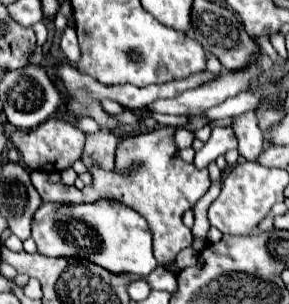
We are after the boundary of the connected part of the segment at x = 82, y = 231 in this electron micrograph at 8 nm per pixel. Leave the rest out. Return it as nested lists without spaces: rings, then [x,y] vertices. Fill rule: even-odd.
[[[98,199],[84,205],[58,205],[44,203],[32,221],[32,239],[38,245],[38,253],[46,257],[76,257],[88,259],[112,273],[134,273],[146,277],[156,269],[152,255],[152,233],[144,217],[122,205],[116,199]]]

